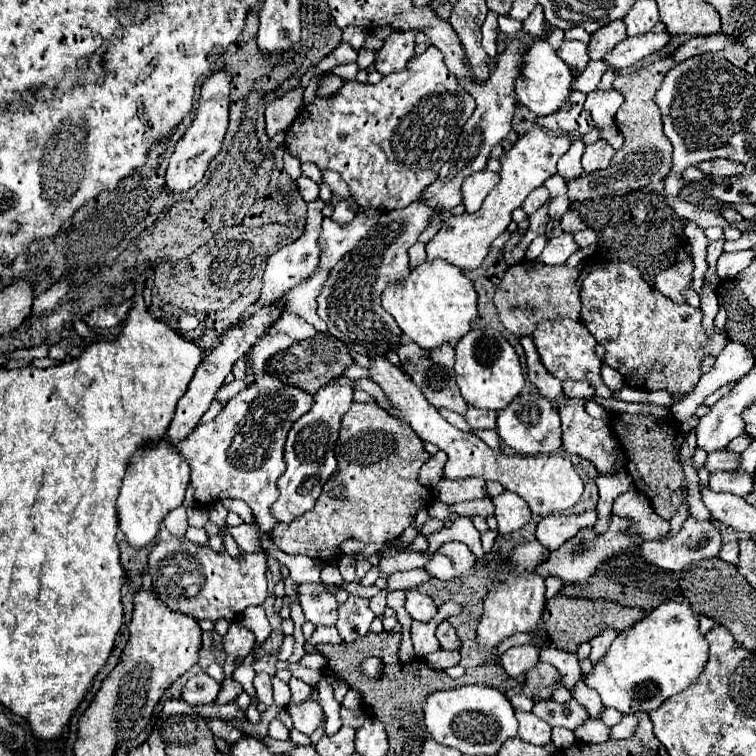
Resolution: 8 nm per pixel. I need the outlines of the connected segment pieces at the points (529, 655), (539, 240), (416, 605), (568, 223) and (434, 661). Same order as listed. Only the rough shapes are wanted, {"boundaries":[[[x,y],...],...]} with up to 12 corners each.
{"boundaries":[[[515,646],[501,656],[513,678],[527,674],[539,662],[535,646]],[[537,236],[527,248],[525,258],[537,260],[547,244],[547,236]],[[405,590],[405,610],[417,622],[437,614],[433,600]],[[567,212],[561,220],[565,232],[575,234],[587,228],[575,212]],[[437,650],[425,656],[429,668],[445,670],[459,664],[459,652]]]}

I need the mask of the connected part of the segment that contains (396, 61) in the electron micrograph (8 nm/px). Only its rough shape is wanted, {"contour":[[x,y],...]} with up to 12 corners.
{"contour":[[417,30],[391,32],[375,56],[375,70],[391,74],[415,54]]}

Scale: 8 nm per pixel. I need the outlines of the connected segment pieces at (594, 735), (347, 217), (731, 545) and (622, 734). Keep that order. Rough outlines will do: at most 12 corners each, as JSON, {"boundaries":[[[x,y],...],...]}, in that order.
{"boundaries":[[[587,720],[575,730],[583,742],[605,742],[609,726],[601,720]],[[347,200],[335,204],[331,218],[337,224],[349,224],[355,210]],[[737,540],[723,544],[719,558],[731,564],[739,562]],[[629,714],[611,728],[611,738],[629,738],[639,718]]]}

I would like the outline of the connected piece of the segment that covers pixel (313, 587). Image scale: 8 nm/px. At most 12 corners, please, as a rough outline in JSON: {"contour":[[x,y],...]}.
{"contour":[[317,584],[299,586],[303,614],[315,626],[337,622],[335,596]]}

